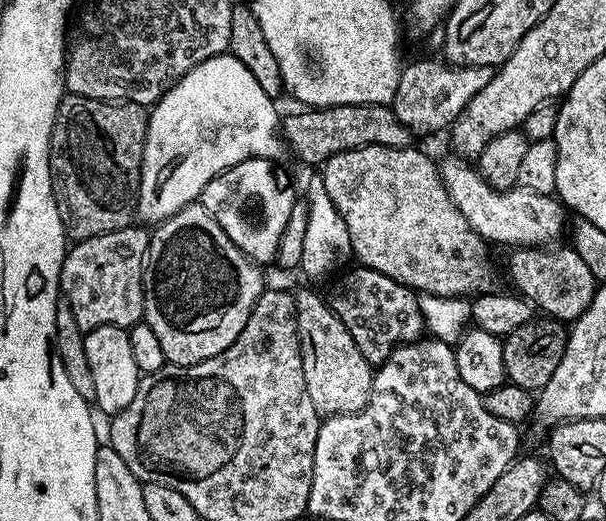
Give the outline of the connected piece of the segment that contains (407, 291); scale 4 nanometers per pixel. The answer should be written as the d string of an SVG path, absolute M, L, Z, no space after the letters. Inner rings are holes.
M357 267L342 276L326 294L332 312L346 325L359 352L372 366L380 366L400 344L417 342L425 332L419 298L411 288L385 274Z

